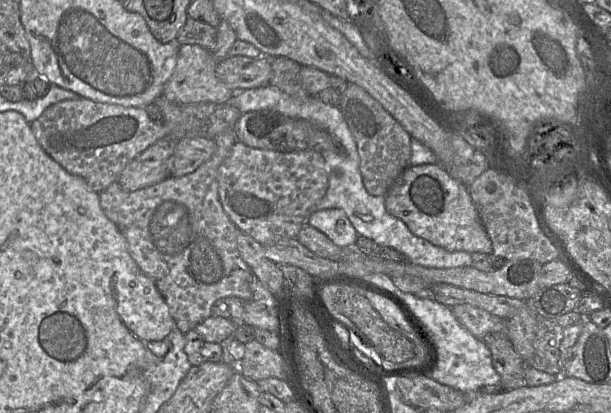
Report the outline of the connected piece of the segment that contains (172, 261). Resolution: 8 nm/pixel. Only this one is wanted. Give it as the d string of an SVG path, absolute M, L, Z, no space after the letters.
M227 131L215 140L213 156L192 173L181 177L169 177L155 185L135 191L123 189L114 182L99 193L100 206L126 238L131 257L140 270L153 280L163 296L178 329L186 334L212 316L215 301L226 297L237 297L243 301L252 299L253 273L242 259L237 238L240 230L224 212L218 193L217 172L237 141L234 131Z

